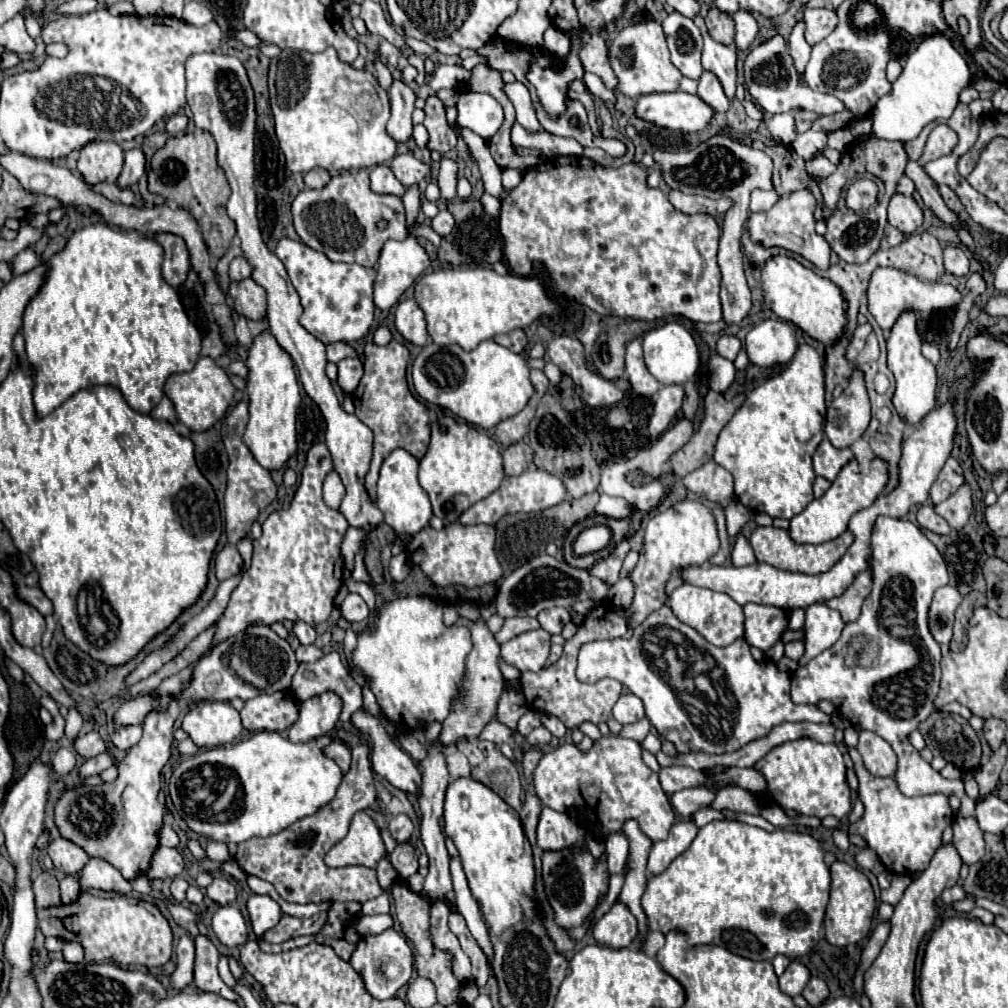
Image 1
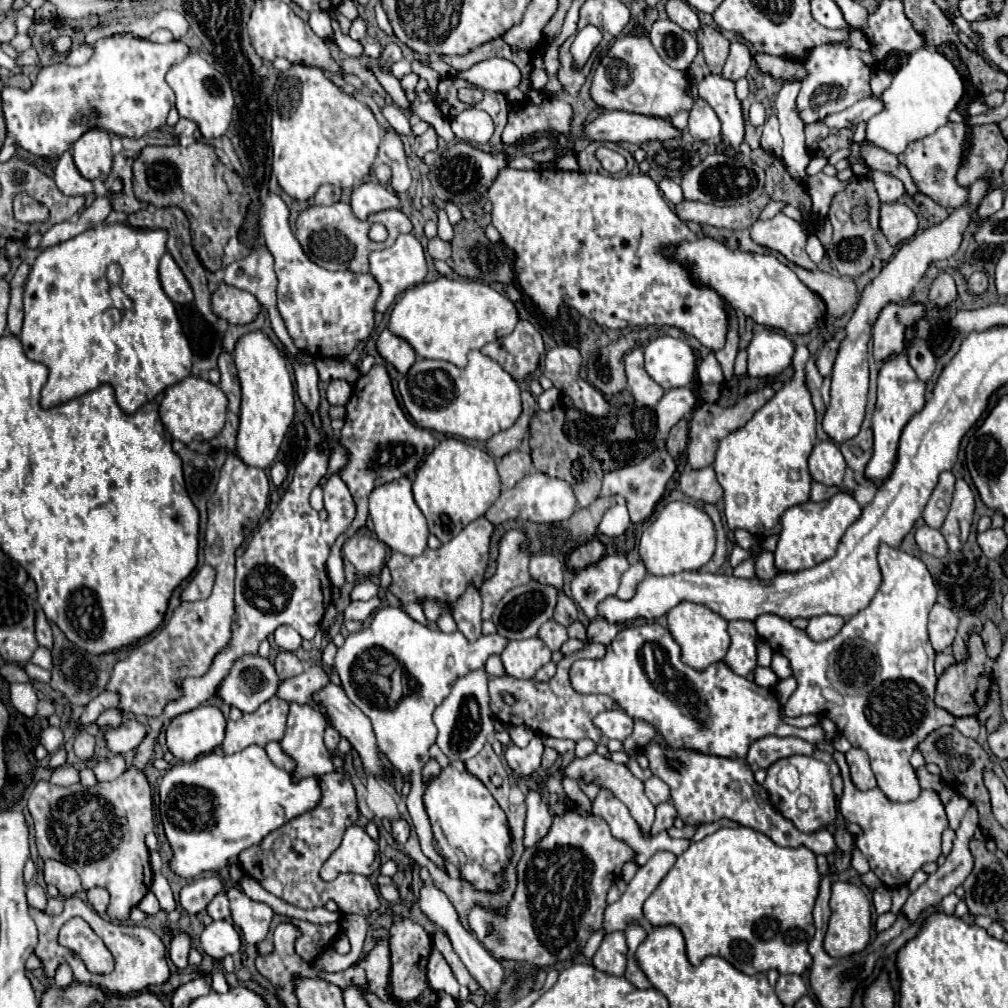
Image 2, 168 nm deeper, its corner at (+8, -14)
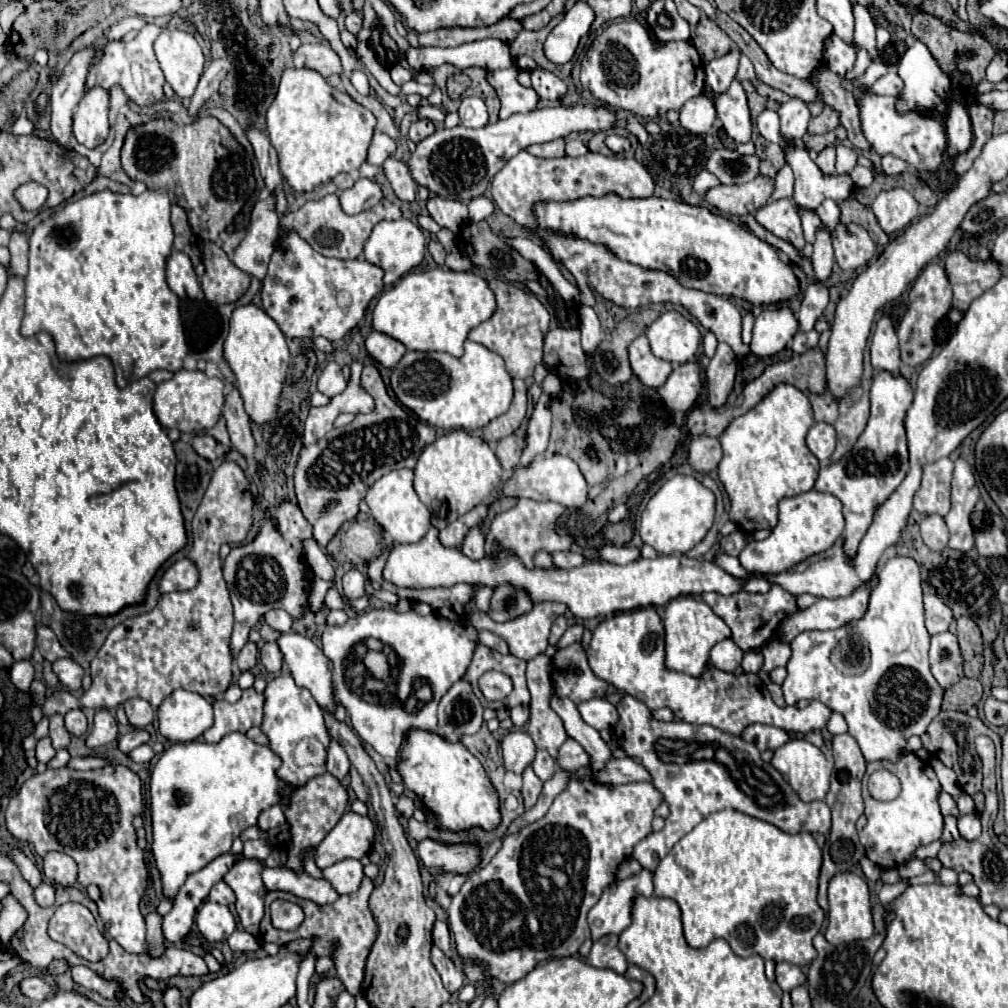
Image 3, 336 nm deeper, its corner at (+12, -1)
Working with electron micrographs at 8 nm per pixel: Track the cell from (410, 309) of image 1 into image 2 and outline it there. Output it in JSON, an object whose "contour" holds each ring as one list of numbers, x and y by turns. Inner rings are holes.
{"contour":[[385,329,377,339,377,351,379,355,391,363,401,375,409,371,409,367,415,363,415,351,407,341,393,335,389,329]]}

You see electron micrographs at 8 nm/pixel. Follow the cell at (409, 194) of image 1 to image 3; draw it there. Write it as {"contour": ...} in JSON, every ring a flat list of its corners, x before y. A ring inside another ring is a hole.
{"contour":[[407,218,393,220,393,222,379,222,365,242,365,258,385,270,385,276,383,276,385,286,391,286,403,274,407,274,409,270,419,266,423,260,423,254,425,254,423,230]]}

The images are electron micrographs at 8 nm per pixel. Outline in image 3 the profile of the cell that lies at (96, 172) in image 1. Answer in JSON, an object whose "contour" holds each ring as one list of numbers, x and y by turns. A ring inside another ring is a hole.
{"contour":[[99,86,85,92,73,116,73,134,79,144,95,148,107,140,109,134,109,94]]}

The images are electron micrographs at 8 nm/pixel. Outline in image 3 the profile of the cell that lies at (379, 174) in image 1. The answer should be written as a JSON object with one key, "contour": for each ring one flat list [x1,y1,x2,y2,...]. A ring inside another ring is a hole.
{"contour":[[359,178,351,188,339,192,339,200,345,214,361,214,377,206,383,200,383,192,375,180]]}

